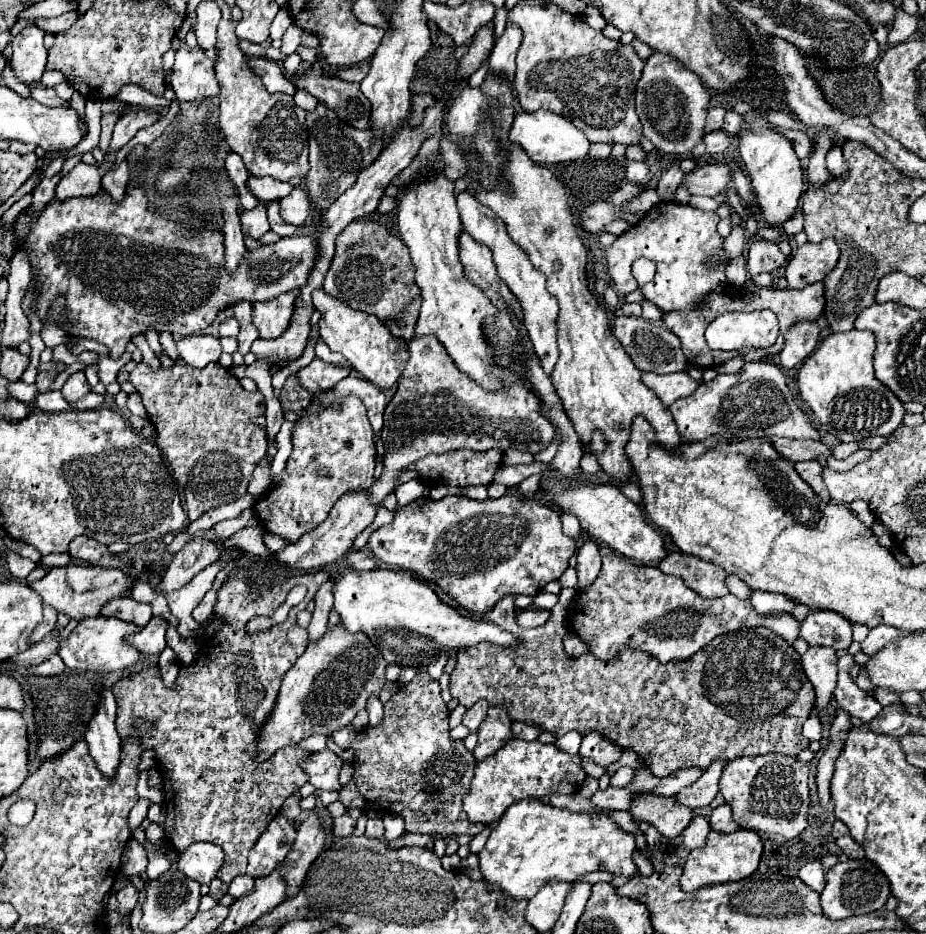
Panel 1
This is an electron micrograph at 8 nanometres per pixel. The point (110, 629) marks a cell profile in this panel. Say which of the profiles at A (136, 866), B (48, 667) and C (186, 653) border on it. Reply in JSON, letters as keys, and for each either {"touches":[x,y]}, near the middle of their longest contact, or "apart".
{"A":"apart","B":{"touches":[62,659]},"C":"apart"}

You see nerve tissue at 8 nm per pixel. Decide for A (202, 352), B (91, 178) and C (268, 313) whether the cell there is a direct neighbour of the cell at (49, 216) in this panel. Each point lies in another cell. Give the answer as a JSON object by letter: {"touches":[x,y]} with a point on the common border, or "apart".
{"A":{"touches":[191,334]},"B":{"touches":[78,196]},"C":{"touches":[275,296]}}

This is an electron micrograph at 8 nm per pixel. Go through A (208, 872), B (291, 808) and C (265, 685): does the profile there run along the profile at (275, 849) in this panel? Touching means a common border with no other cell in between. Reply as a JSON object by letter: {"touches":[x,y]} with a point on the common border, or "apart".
{"A":"apart","B":{"touches":[287,818]},"C":{"touches":[256,841]}}

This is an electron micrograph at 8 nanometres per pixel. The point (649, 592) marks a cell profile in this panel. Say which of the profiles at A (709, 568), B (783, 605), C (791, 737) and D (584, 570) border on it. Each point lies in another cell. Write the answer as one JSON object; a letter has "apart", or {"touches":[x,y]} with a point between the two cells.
{"A":{"touches":[690,585]},"B":{"touches":[768,613]},"C":{"touches":[695,652]},"D":{"touches":[598,573]}}

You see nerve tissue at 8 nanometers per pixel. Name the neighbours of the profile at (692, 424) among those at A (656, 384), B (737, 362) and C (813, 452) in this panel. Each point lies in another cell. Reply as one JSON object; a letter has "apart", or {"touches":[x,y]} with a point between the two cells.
{"A":{"touches":[685,396]},"B":{"touches":[732,373]},"C":{"touches":[795,438]}}

